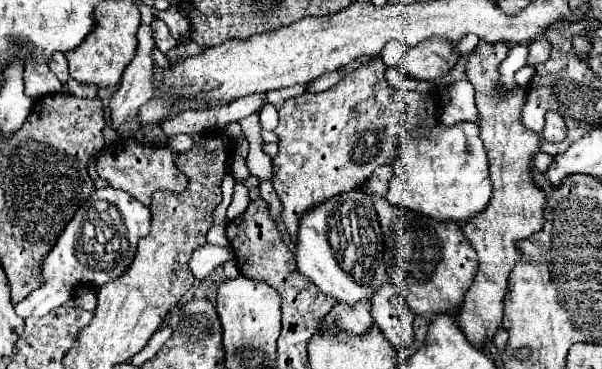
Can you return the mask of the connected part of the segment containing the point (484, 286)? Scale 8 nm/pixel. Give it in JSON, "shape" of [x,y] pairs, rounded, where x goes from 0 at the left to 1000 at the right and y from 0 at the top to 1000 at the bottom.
{"shape":[[[796,114],[796,125],[776,168],[776,211],[789,233],[792,298],[799,314],[796,347],[812,428],[812,482],[819,499],[819,531],[812,542],[806,580],[796,580],[786,602],[769,612],[772,645],[792,683],[796,732],[756,862],[759,883],[779,916],[779,927],[799,949],[806,949],[806,921],[819,921],[819,911],[832,889],[842,748],[846,732],[852,732],[852,721],[859,721],[869,694],[859,656],[899,623],[905,602],[902,575],[909,553],[909,531],[899,526],[899,515],[892,515],[885,493],[879,493],[882,423],[895,407],[895,369],[885,352],[872,347],[865,331],[872,238],[859,238],[852,255],[832,255],[826,233],[826,184],[839,163],[842,141],[846,130],[839,114],[826,114],[822,125],[806,125],[806,114]]]}

